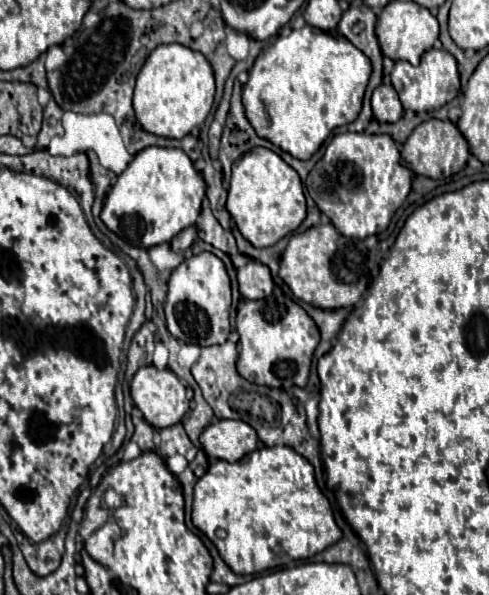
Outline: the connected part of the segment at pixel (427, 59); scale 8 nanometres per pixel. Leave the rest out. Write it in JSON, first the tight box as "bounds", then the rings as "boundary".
{"bounds":[391,48,461,112],"boundary":[[[431,48],[429,52],[423,54],[423,58],[417,66],[413,66],[405,60],[395,62],[395,68],[391,72],[391,84],[397,90],[405,110],[413,110],[413,112],[439,110],[441,106],[445,106],[447,102],[451,102],[459,94],[461,84],[459,84],[457,60],[447,50]]]}

